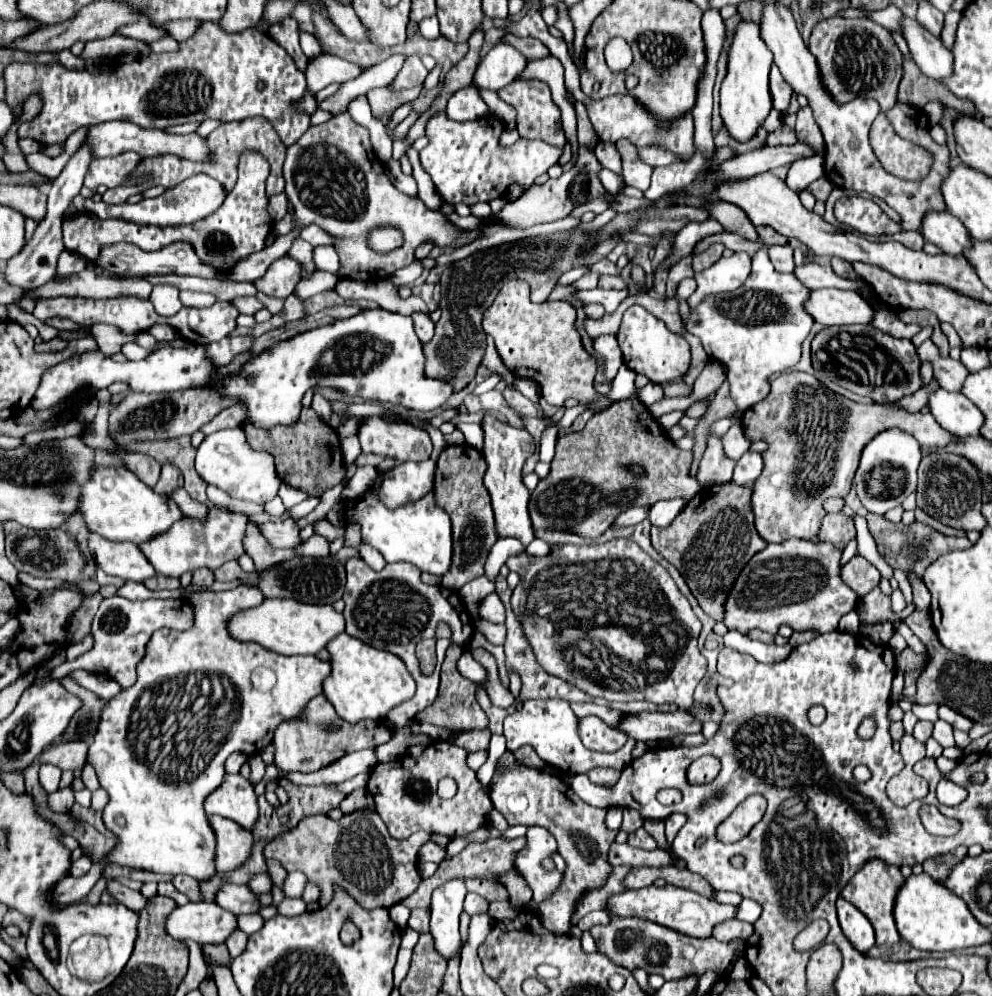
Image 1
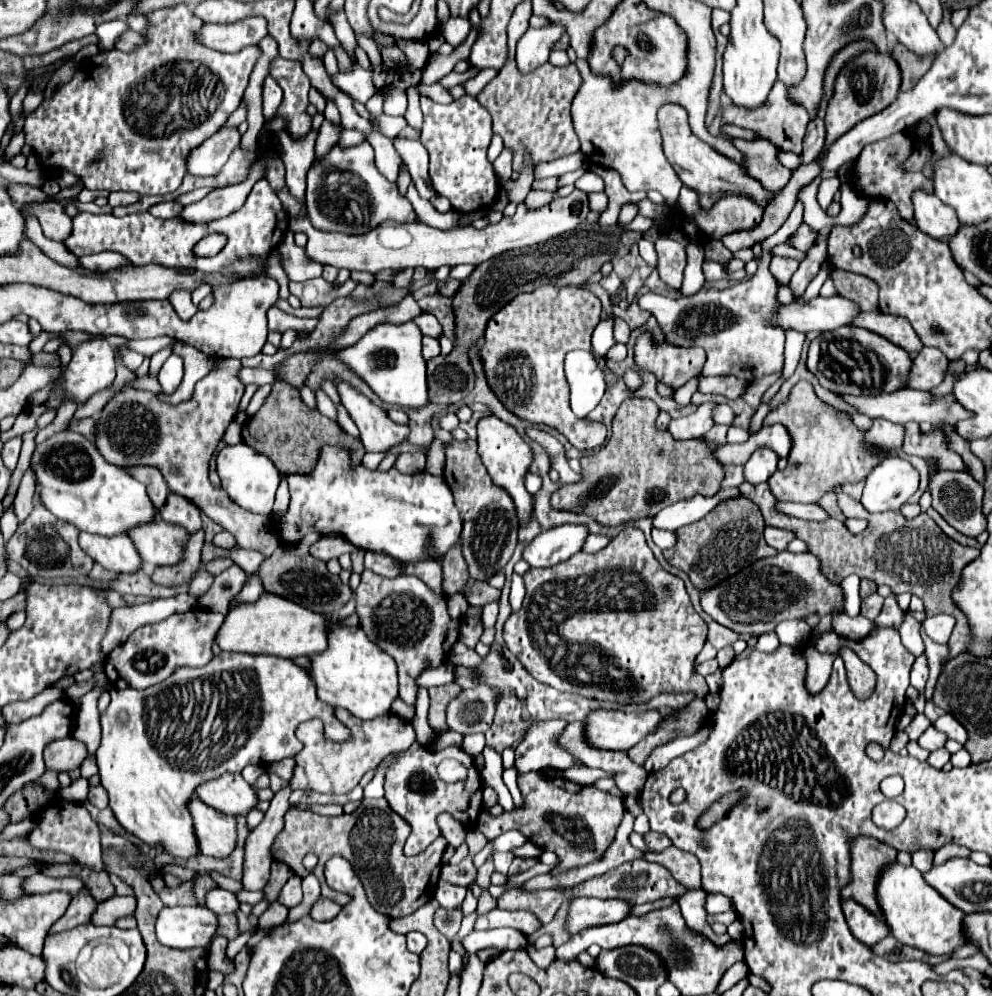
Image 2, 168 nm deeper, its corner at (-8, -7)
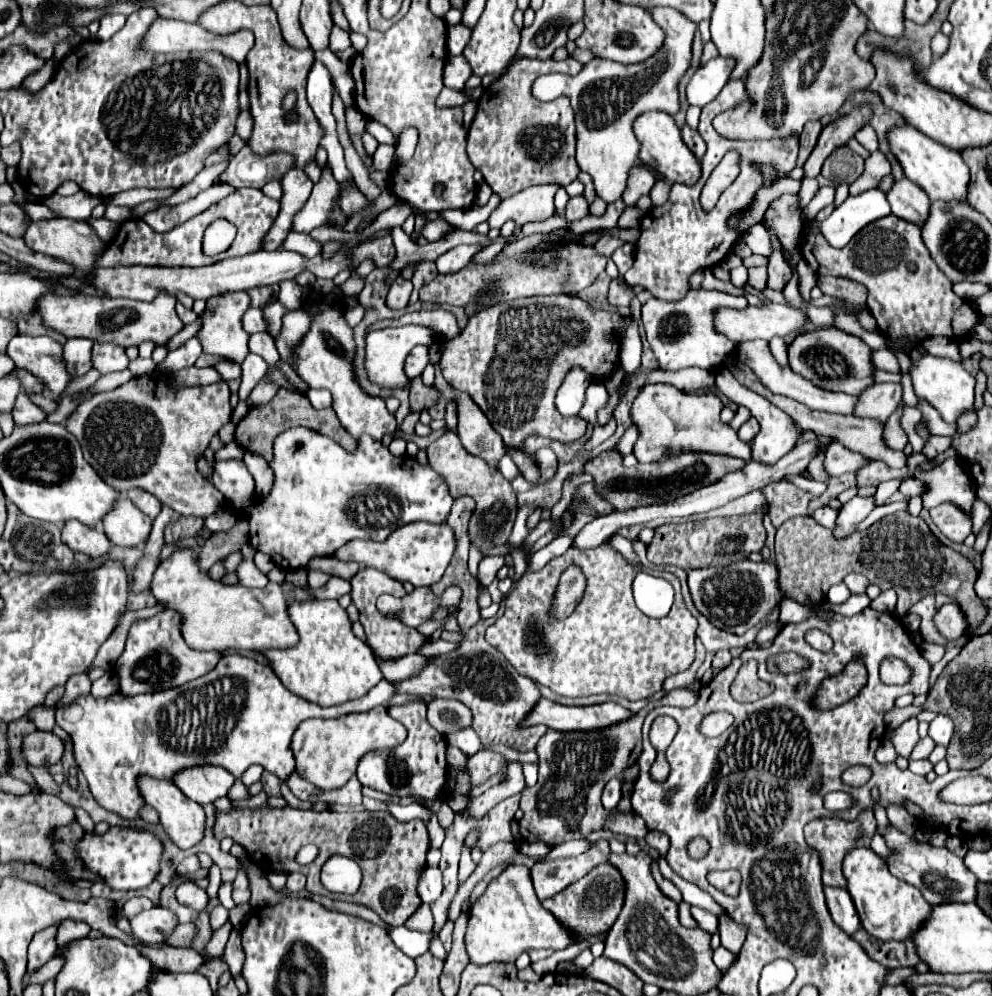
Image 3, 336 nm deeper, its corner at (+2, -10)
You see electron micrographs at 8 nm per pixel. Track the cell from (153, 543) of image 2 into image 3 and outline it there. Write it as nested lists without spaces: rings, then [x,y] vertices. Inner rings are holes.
[[[119,498],[113,512],[109,512],[103,520],[103,530],[107,538],[115,546],[123,548],[137,548],[145,544],[151,532],[151,518],[145,516],[129,498]]]

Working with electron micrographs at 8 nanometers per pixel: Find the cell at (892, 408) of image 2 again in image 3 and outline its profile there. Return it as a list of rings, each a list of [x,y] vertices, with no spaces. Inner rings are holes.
[[[765,340],[741,342],[739,348],[737,348],[737,356],[739,356],[741,362],[745,362],[747,366],[751,366],[751,370],[759,376],[761,384],[765,384],[775,394],[785,394],[785,396],[789,396],[789,398],[805,404],[811,410],[821,410],[821,412],[831,412],[831,414],[849,414],[849,412],[853,412],[853,400],[857,400],[857,396],[851,396],[851,394],[845,394],[845,392],[839,394],[839,392],[829,392],[829,390],[817,388],[809,380],[797,376],[791,368],[781,368],[775,362],[775,358],[771,356],[769,342],[765,342]]]

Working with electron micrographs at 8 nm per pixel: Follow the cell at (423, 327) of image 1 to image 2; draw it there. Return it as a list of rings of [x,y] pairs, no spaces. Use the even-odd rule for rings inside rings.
[[[423,337],[423,359],[433,359],[435,355],[439,355],[441,347],[439,347],[439,341],[437,339],[431,339],[431,337]]]

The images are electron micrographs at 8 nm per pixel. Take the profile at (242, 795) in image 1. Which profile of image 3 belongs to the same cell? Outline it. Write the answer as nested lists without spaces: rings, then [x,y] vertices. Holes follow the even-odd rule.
[[[199,766],[181,770],[173,782],[189,800],[203,806],[227,796],[235,784],[235,776],[221,766]]]

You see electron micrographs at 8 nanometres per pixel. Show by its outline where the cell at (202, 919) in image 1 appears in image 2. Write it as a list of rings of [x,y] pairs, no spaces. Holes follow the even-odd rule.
[[[163,907],[157,917],[157,939],[175,949],[207,947],[217,931],[217,917],[207,907]]]

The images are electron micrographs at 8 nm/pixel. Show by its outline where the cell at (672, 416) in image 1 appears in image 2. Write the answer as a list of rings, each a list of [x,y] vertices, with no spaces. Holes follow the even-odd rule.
[[[719,405],[713,413],[713,419],[715,423],[723,423],[723,425],[733,425],[733,419],[735,419],[735,413],[729,405]]]

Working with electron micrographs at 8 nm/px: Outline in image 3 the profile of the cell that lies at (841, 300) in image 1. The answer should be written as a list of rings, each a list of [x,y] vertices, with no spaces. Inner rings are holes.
[[[767,304],[767,306],[747,306],[743,310],[719,310],[715,316],[715,328],[723,332],[733,342],[747,342],[747,340],[771,340],[775,336],[785,338],[787,334],[797,334],[809,324],[809,316],[805,310],[785,306],[785,304]]]

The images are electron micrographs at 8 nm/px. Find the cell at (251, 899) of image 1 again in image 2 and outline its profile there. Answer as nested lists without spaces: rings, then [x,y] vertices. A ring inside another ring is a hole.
[[[215,887],[215,889],[209,889],[207,895],[205,895],[205,907],[211,909],[213,913],[233,913],[237,907],[239,907],[239,901],[235,899],[235,895],[227,889],[221,889],[221,887]]]

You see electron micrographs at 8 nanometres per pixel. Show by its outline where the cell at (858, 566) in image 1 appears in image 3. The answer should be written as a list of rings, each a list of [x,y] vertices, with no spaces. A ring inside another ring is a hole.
[[[849,574],[849,576],[845,576],[843,582],[851,590],[851,594],[865,594],[865,590],[869,586],[869,580],[865,580],[865,576],[861,576],[861,574]]]

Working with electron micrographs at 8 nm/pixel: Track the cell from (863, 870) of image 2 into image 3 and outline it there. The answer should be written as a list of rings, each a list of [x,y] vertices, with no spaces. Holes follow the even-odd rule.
[[[865,812],[853,822],[843,822],[839,818],[821,818],[813,820],[811,824],[805,826],[805,838],[809,846],[813,846],[821,854],[821,864],[823,864],[823,884],[833,886],[833,888],[845,888],[845,876],[841,872],[841,864],[845,860],[845,854],[851,852],[853,848],[871,848],[871,838],[877,830],[877,822],[873,818],[873,812]]]

